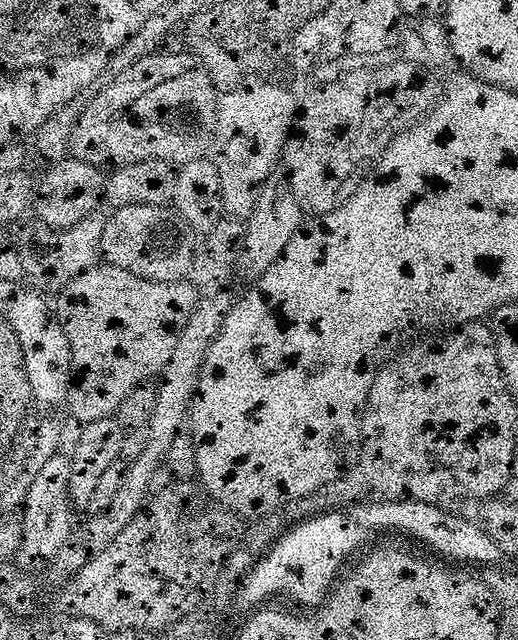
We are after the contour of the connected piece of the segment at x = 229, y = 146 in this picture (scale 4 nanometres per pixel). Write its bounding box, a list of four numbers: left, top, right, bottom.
[211,80,299,219]

